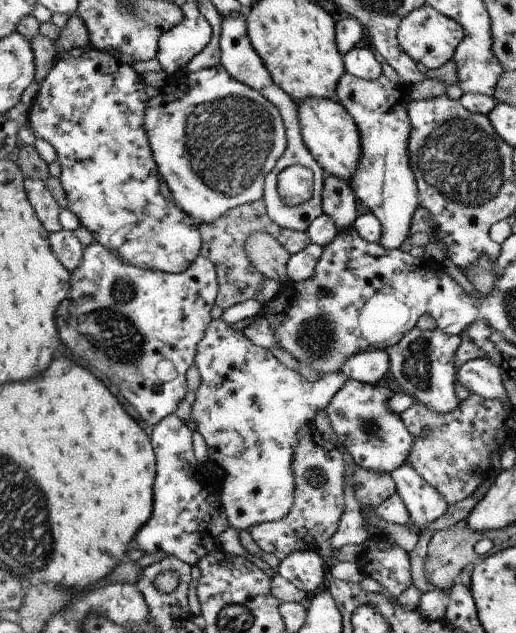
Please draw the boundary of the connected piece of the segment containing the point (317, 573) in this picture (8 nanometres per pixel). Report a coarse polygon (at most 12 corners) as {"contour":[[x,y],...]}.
{"contour":[[317,550],[283,559],[276,572],[315,594],[327,582],[328,561]]}

